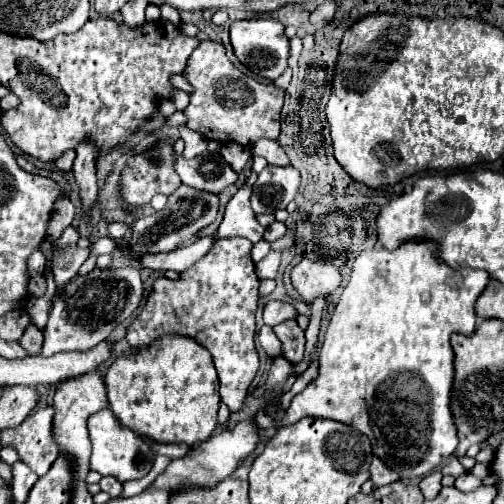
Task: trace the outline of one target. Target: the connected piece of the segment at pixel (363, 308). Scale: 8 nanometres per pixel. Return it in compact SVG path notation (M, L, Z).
M405 242L401 244L397 250L389 252L389 250L363 250L351 268L351 280L347 284L347 288L341 294L339 304L335 306L335 312L331 316L329 328L325 332L325 340L319 352L319 376L307 384L307 388L297 394L287 410L285 420L281 420L279 424L273 424L273 421L267 415L259 411L255 414L254 420L260 429L279 429L279 426L285 424L293 424L305 416L313 416L313 418L331 418L337 422L345 422L349 426L355 428L367 428L369 430L369 438L373 444L373 454L377 458L381 458L389 468L393 468L401 480L411 480L411 478L421 478L425 474L429 474L431 470L435 470L445 458L453 456L457 444L459 444L459 436L457 436L457 426L453 420L453 412L451 412L451 390L453 390L453 378L455 378L455 354L451 348L451 334L461 332L461 334L473 334L475 330L475 300L479 298L479 294L485 290L489 282L489 274L481 272L481 270L453 270L447 264L443 264L440 259L440 252L435 242Z

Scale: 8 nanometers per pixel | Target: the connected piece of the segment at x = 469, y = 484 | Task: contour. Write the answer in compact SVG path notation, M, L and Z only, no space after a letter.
M463 474L455 480L455 488L461 490L461 492L471 492L473 488L479 488L479 486L481 486L481 480L471 476L471 474Z

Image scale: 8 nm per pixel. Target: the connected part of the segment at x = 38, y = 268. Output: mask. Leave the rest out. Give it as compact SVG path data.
M35 252L29 258L29 272L35 276L35 274L39 274L43 270L45 270L45 254L43 252Z

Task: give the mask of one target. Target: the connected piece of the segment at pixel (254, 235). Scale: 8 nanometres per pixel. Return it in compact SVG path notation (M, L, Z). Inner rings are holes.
M249 178L249 182L237 190L237 194L231 198L231 202L225 208L223 214L223 222L217 228L215 236L219 238L247 238L251 242L259 242L263 238L263 226L257 222L255 212L251 210L249 204L249 190L253 186L253 178Z

